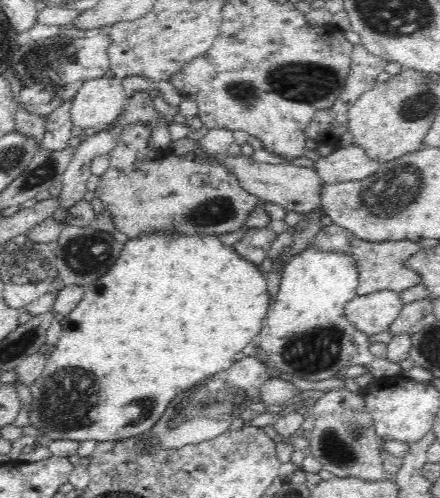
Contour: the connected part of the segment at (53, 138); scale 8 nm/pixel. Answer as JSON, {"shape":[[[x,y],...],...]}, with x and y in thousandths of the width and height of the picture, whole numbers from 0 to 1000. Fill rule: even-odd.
{"shape":[[[166,201],[132,211],[102,239],[102,271],[93,285],[98,299],[127,305],[150,297],[155,281],[164,277],[166,241],[161,217]]]}

